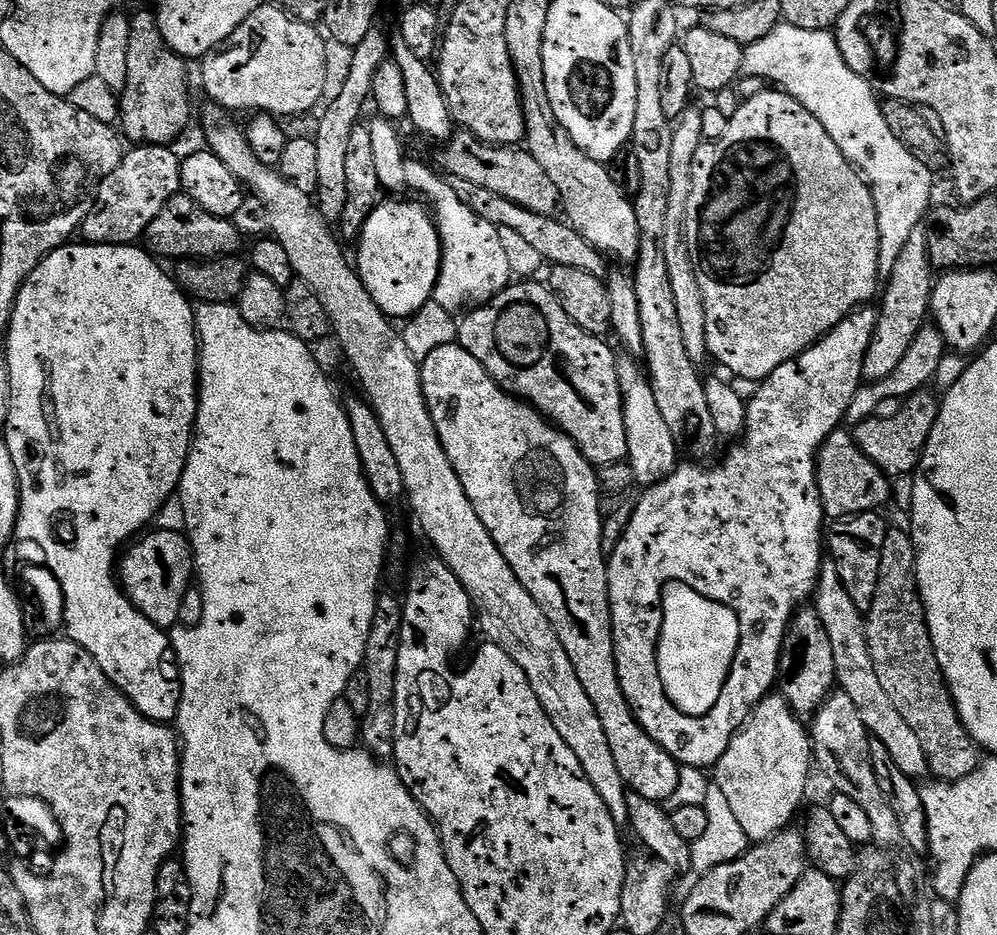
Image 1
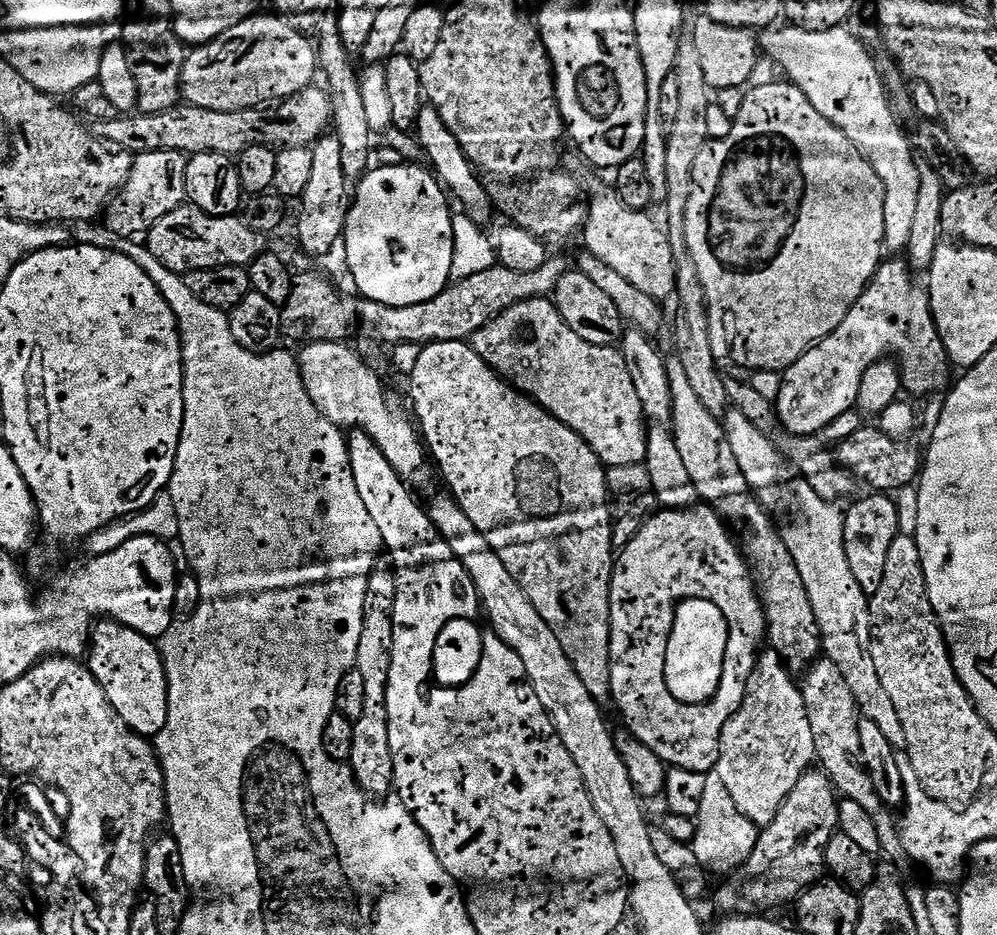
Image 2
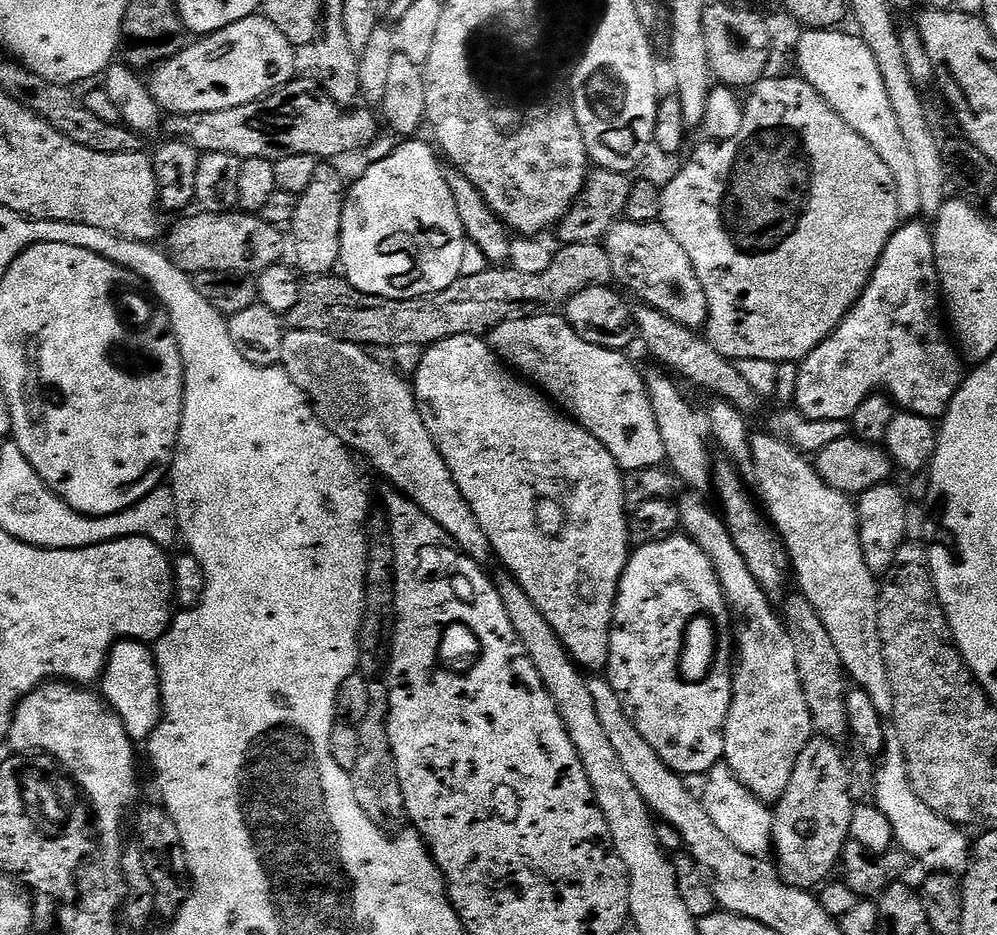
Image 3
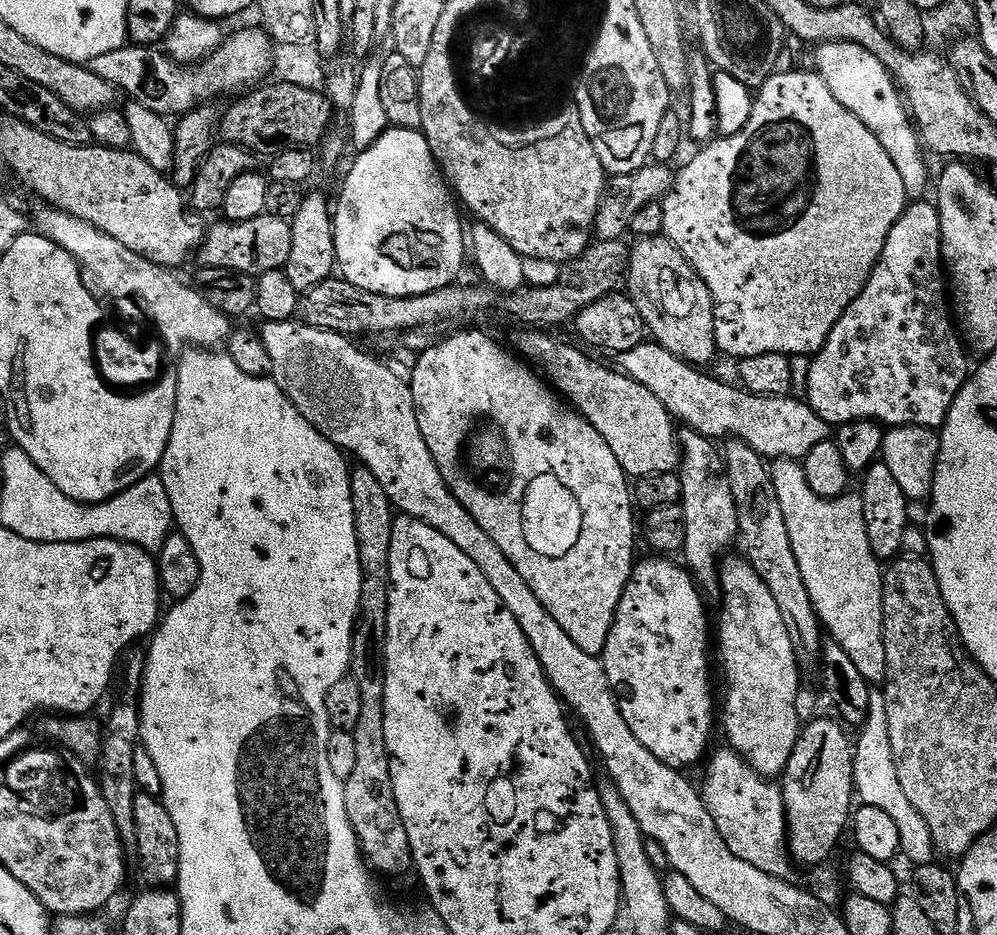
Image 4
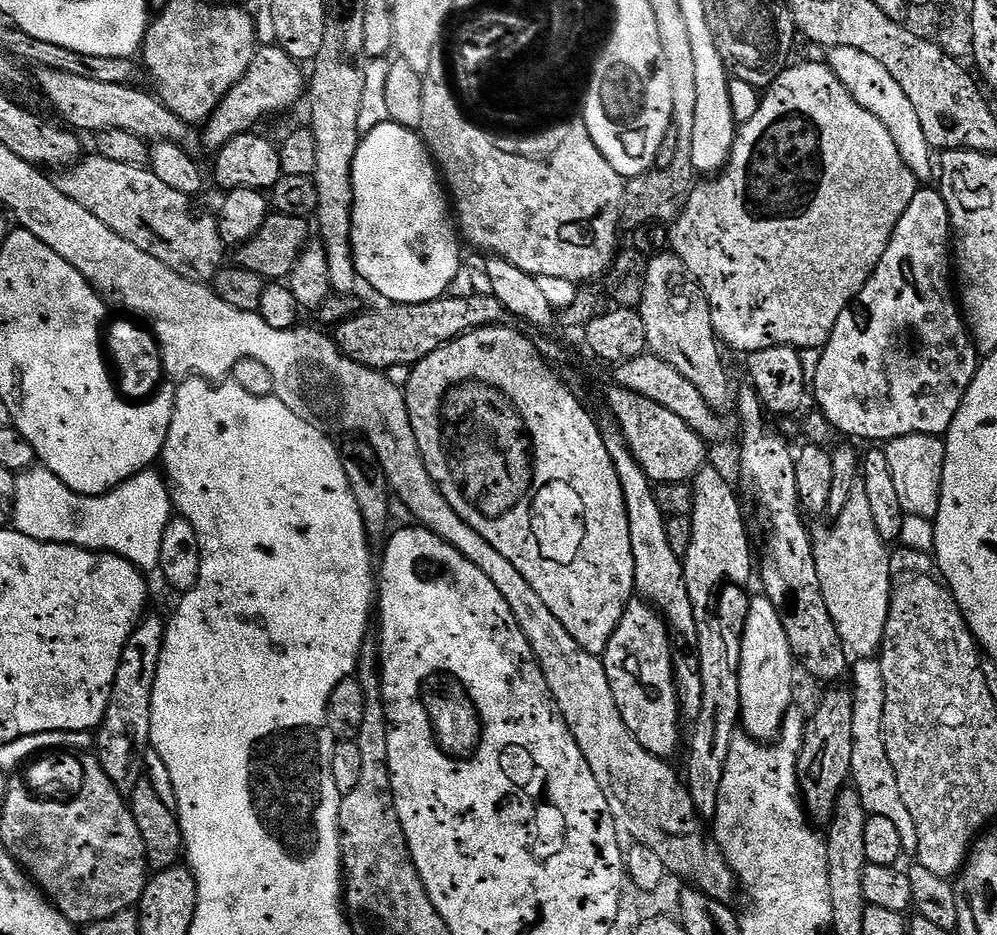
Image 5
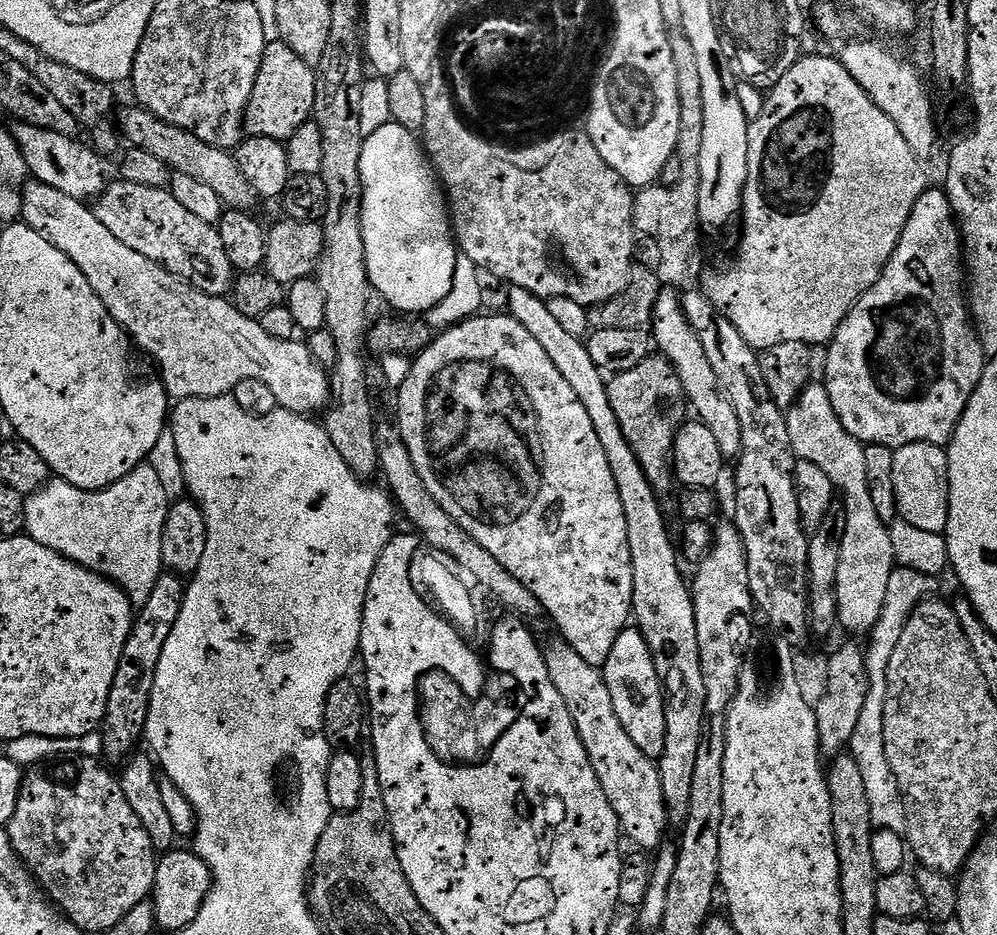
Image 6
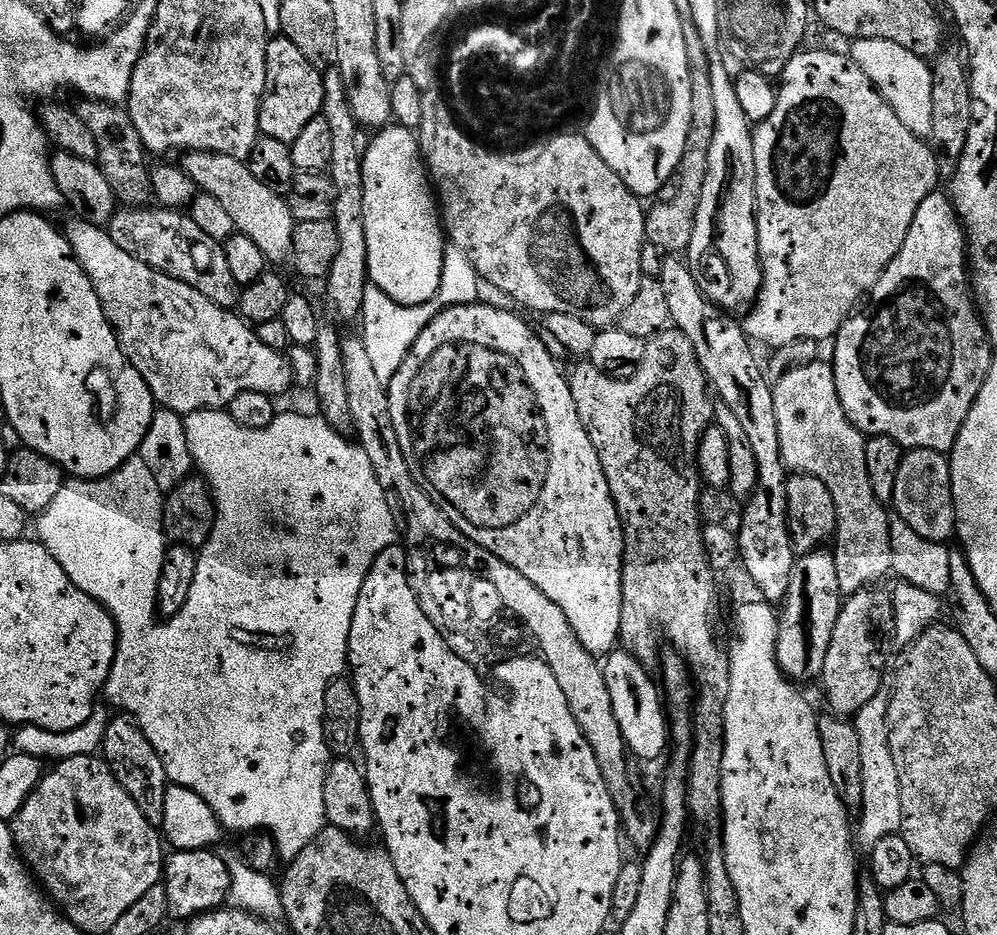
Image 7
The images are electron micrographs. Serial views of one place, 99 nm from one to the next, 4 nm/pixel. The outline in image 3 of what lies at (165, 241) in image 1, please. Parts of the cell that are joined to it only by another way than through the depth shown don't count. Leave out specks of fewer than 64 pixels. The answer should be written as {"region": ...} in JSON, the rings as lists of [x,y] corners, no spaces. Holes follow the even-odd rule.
{"region":[[[239,210],[231,212],[197,211],[197,216],[184,214],[168,232],[168,257],[178,270],[198,272],[246,272],[255,274],[266,266],[281,263],[286,256],[286,236],[277,225],[266,222],[259,214]]]}

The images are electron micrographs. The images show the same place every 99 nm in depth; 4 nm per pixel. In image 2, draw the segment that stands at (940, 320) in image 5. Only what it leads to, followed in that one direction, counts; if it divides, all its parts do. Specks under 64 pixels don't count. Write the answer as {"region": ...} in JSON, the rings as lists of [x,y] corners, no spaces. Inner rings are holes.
{"region":[[[888,259],[881,263],[858,302],[854,302],[850,314],[842,318],[842,326],[802,354],[798,362],[783,369],[784,385],[774,396],[774,403],[776,416],[787,432],[814,436],[823,433],[838,414],[853,411],[862,374],[875,360],[893,354],[900,365],[903,391],[907,395],[909,392],[909,397],[927,398],[944,388],[950,361],[932,317],[927,287],[916,285],[917,277],[907,259]]]}

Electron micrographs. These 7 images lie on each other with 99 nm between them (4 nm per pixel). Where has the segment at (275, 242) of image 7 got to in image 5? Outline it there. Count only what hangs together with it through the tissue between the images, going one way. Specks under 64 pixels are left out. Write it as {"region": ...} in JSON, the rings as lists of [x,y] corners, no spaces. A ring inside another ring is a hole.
{"region":[[[60,68],[35,69],[36,80],[44,91],[52,108],[61,116],[69,129],[77,133],[95,134],[102,130],[128,130],[130,134],[138,134],[138,138],[149,142],[179,144],[191,154],[202,148],[202,136],[193,125],[187,124],[178,114],[174,114],[161,102],[159,96],[151,91],[143,92],[132,84],[115,84],[114,82],[94,82],[94,78],[81,76],[79,71],[63,72]]]}

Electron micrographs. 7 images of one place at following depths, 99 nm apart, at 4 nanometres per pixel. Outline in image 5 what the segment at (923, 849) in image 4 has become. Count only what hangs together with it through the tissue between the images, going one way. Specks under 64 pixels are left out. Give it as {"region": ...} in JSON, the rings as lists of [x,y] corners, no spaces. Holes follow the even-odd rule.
{"region":[[[864,658],[859,661],[860,669],[855,669],[854,680],[856,676],[856,688],[854,687],[854,696],[858,701],[856,704],[856,726],[857,729],[864,730],[864,728],[872,728],[872,741],[869,742],[868,748],[872,751],[872,800],[870,796],[870,804],[874,809],[875,815],[885,816],[890,818],[894,822],[894,826],[898,826],[898,830],[904,833],[905,837],[912,838],[916,835],[916,827],[914,826],[914,818],[910,818],[910,810],[906,810],[906,802],[902,802],[902,794],[898,794],[898,778],[894,774],[894,766],[890,766],[890,758],[886,754],[886,742],[884,741],[884,711],[886,710],[886,690],[884,689],[884,683],[882,682],[882,666],[880,665],[879,659],[876,658]]]}

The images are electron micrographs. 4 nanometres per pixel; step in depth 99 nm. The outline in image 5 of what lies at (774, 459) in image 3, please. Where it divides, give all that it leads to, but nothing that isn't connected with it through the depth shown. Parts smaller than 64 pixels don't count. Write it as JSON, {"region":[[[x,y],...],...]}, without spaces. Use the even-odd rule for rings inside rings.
{"region":[[[862,486],[856,488],[854,494],[850,494],[846,510],[835,517],[833,524],[836,525],[825,536],[816,534],[812,538],[814,562],[818,566],[818,582],[822,582],[822,598],[826,598],[826,610],[830,610],[830,618],[834,618],[834,626],[849,653],[856,658],[872,658],[884,644],[888,611],[892,605],[894,569],[890,548],[878,534],[878,526],[874,526],[874,510],[870,510],[870,498],[866,498],[866,490]]]}

